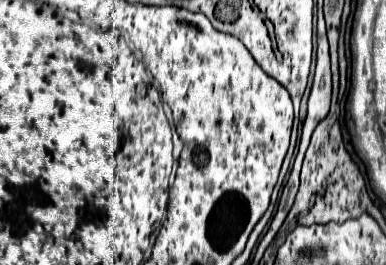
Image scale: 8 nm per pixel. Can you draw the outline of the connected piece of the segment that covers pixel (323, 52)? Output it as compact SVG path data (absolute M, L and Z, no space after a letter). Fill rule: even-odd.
M317 32L317 66L315 66L315 78L307 102L307 118L303 122L303 134L301 142L303 146L311 138L311 132L315 126L327 116L331 104L331 66L329 66L329 46L325 32Z

